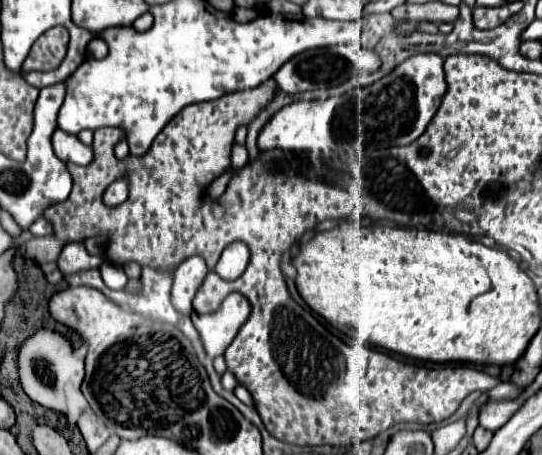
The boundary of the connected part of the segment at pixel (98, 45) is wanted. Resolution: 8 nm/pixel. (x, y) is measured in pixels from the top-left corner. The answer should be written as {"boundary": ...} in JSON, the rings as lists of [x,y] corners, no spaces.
{"boundary":[[[95,37],[95,39],[91,39],[89,45],[87,45],[87,53],[89,53],[89,57],[93,57],[93,59],[103,59],[103,57],[109,53],[109,47],[107,47],[107,43],[105,43],[101,37]]]}

